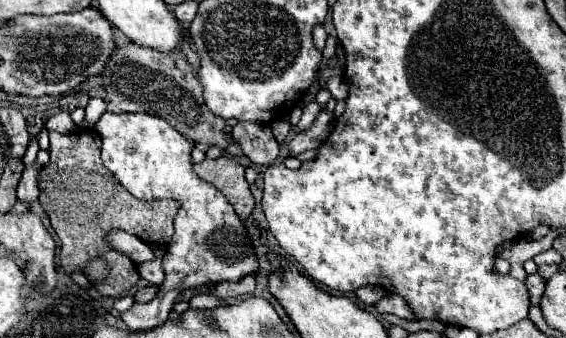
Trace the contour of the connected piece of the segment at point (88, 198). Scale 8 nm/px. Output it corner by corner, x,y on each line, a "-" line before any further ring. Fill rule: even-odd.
79,128
79,130
73,130
69,134
59,134
59,132
49,132
49,140
51,140
51,148
49,148
49,156
51,156
51,162
47,168
41,170
39,174
39,202
41,206
45,208
45,212
49,214
49,220
51,220
51,226
55,230
55,234
59,236
61,240
61,254
59,254
59,264
61,268
71,276
75,272
81,272
85,274
85,268
93,262
93,260
99,260
103,258
107,262
107,268
109,268
109,276
105,276
101,282
95,284
95,288
103,294
103,296
113,296
113,298
119,298
119,296
125,296
127,290
131,290
137,282
139,282
139,270
137,266
123,254
115,252
107,242
107,234
113,230
113,228
121,228
121,230
127,230
129,234
135,234
137,238
149,242
149,244
169,244
171,236
173,236
173,218
177,214
176,200
163,199
153,201
137,200
135,196
131,196
121,184
119,180
115,180
115,176
103,166
101,162
101,140
97,136
95,130
89,130
89,128

